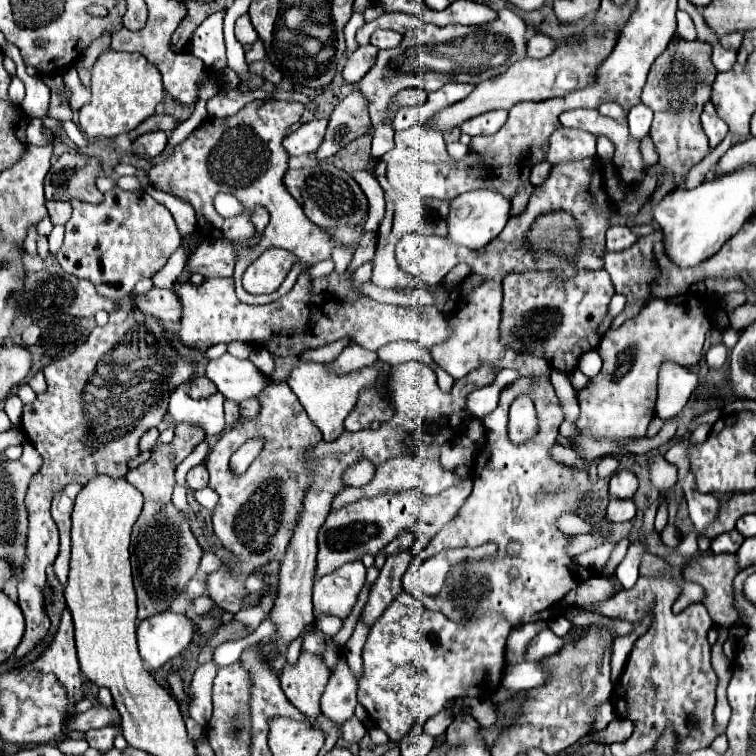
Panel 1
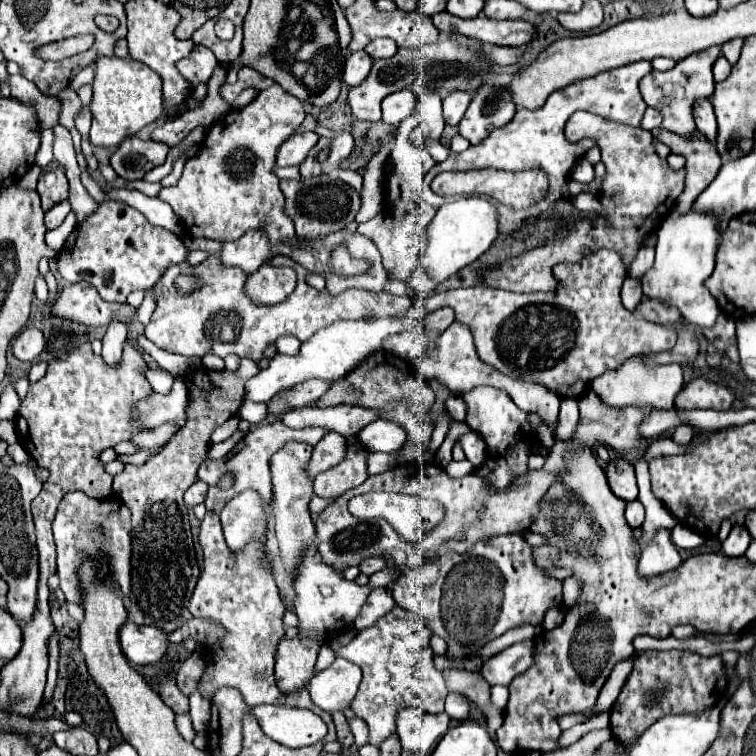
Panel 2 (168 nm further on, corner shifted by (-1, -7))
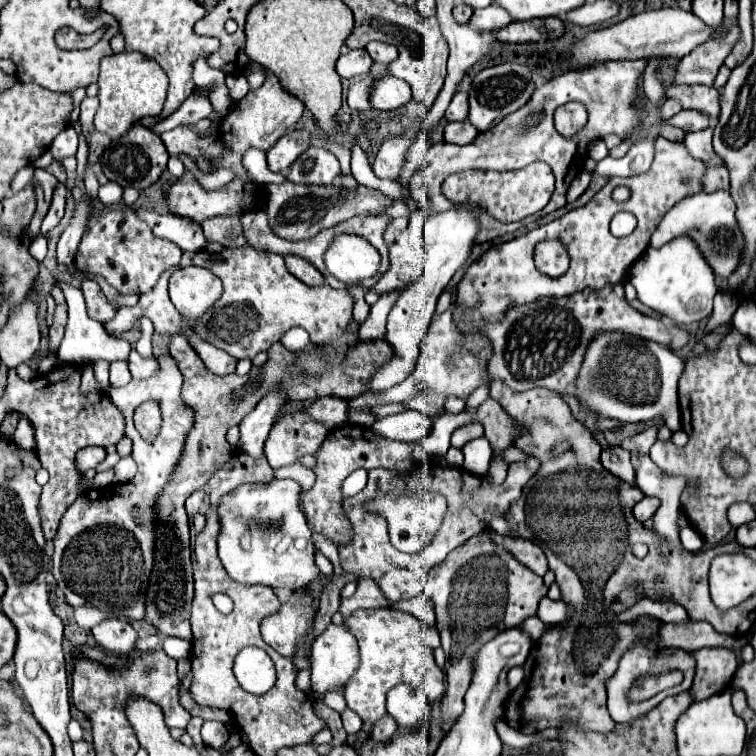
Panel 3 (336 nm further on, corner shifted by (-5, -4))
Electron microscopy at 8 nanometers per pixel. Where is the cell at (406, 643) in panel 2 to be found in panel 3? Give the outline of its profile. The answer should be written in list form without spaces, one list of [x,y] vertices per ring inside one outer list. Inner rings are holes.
[[[375,608],[375,610],[357,610],[351,618],[345,620],[349,630],[357,636],[361,664],[357,674],[349,680],[343,694],[347,706],[361,716],[363,722],[375,724],[381,716],[387,714],[385,696],[397,684],[409,684],[421,688],[429,702],[439,702],[445,696],[445,674],[435,664],[433,650],[417,640],[417,630],[421,622],[401,610],[393,608]]]

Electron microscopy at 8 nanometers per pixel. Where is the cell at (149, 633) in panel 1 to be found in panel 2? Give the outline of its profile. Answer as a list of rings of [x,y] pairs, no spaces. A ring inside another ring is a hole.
[[[123,623],[119,629],[119,645],[123,655],[133,665],[157,663],[167,651],[167,635],[157,627]]]

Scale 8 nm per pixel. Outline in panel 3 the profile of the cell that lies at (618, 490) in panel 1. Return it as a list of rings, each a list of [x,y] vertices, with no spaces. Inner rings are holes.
[[[611,446],[601,452],[601,464],[617,478],[627,484],[635,484],[635,468],[631,464],[631,454],[619,446]]]

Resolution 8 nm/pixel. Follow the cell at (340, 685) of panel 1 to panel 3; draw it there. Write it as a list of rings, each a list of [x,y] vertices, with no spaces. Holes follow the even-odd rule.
[[[329,624],[321,636],[311,646],[311,690],[317,694],[319,700],[325,698],[327,692],[343,688],[351,678],[353,672],[357,672],[359,664],[359,648],[357,648],[357,638],[349,632],[347,626],[343,624]]]

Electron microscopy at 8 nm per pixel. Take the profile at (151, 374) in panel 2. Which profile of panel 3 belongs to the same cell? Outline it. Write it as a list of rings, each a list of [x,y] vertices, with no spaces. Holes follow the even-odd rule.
[[[131,350],[129,354],[129,370],[133,378],[149,378],[153,372],[157,372],[157,360],[145,358],[137,350]]]

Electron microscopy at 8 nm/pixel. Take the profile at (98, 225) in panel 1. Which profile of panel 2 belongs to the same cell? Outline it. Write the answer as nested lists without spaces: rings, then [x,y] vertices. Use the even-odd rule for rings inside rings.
[[[105,201],[97,215],[91,215],[69,235],[67,245],[61,249],[57,271],[69,283],[91,283],[105,301],[125,303],[131,291],[151,289],[165,267],[185,261],[187,255],[189,251],[173,231],[151,225],[137,209],[125,203]]]

